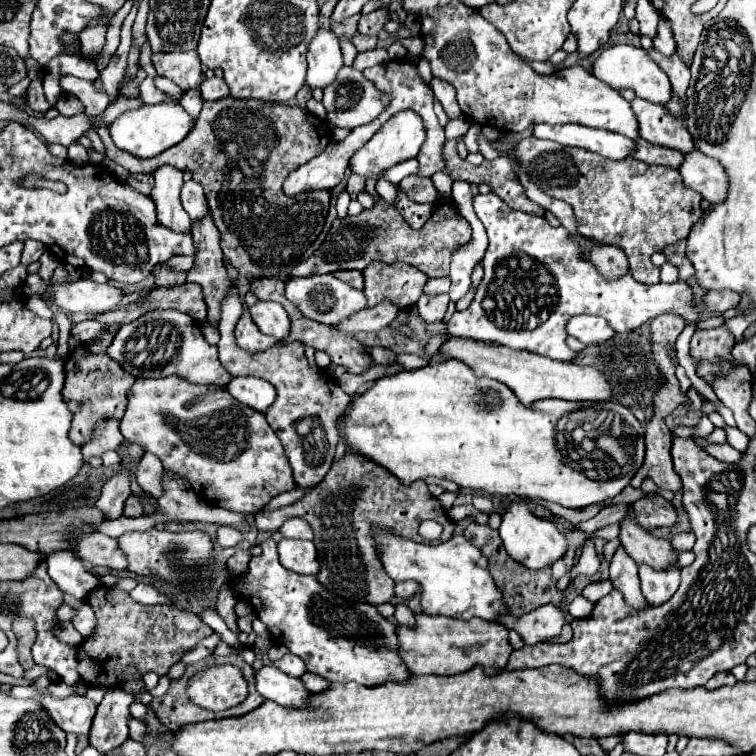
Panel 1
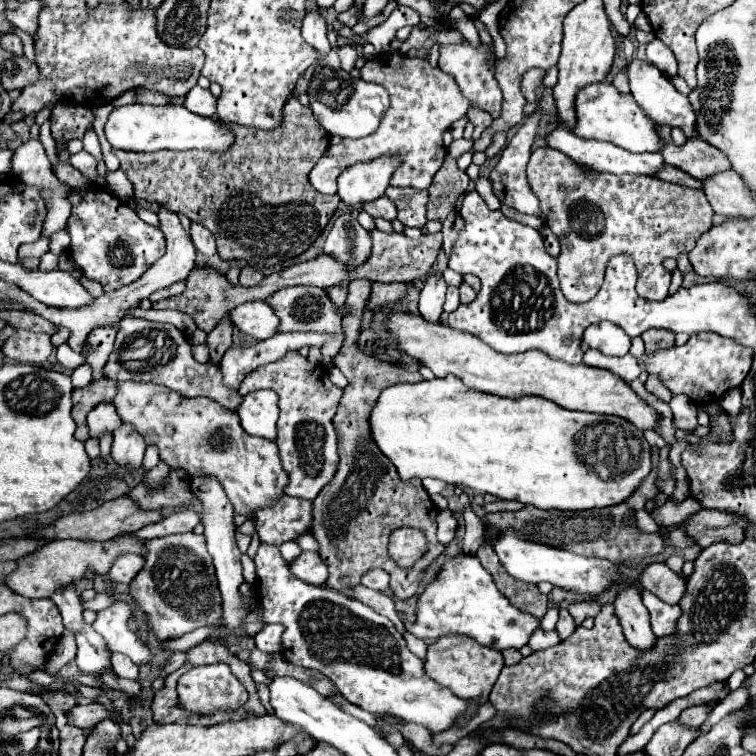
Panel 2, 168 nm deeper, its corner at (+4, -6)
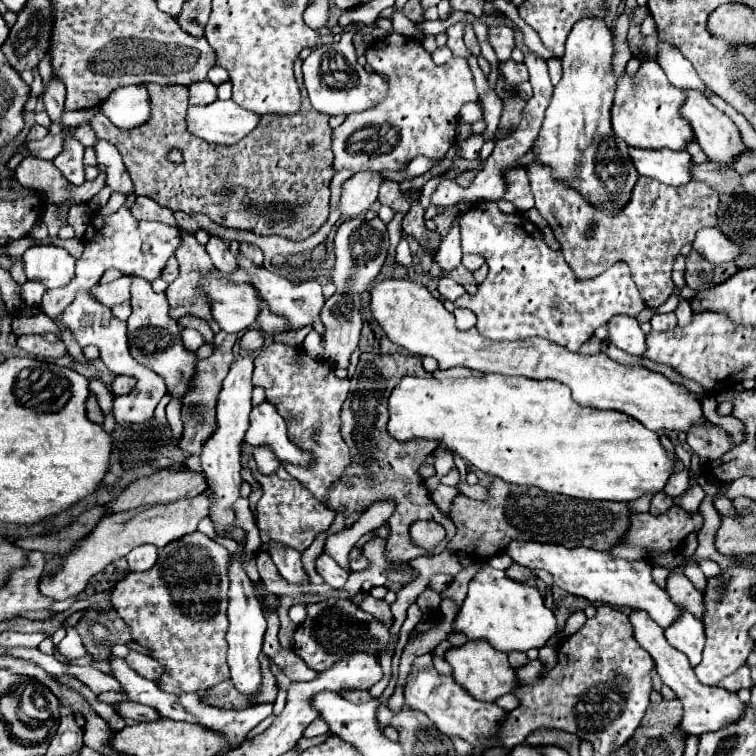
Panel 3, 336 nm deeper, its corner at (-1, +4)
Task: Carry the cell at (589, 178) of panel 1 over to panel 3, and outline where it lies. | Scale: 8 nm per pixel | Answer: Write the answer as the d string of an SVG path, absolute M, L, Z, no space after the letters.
M529 163L527 173L531 179L531 191L535 195L535 207L549 221L549 227L553 229L557 241L561 243L561 251L565 255L565 261L575 271L575 275L579 279L593 279L599 273L607 271L613 263L623 261L629 265L631 277L639 289L639 293L643 295L647 309L661 307L669 299L669 295L673 293L675 283L671 279L671 267L673 267L673 261L679 255L681 247L691 245L695 239L695 233L699 229L717 225L715 213L719 207L719 197L707 183L701 183L701 181L691 181L691 183L681 185L681 187L669 187L669 185L663 185L663 183L651 179L651 177L639 177L629 205L623 211L619 211L617 215L609 215L605 209L593 207L575 189L565 187L563 183L555 181L547 167L543 167L539 163Z

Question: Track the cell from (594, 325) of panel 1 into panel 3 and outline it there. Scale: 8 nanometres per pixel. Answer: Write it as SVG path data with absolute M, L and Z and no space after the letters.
M613 317L609 321L609 341L629 355L641 357L645 353L645 333L639 329L639 321L635 317Z

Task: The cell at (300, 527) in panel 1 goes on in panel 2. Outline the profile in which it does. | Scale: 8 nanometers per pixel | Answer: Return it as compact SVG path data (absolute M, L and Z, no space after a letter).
M306 531L306 533L302 533L298 539L296 539L296 545L300 547L300 549L304 549L304 551L318 551L318 543L314 541L314 537Z

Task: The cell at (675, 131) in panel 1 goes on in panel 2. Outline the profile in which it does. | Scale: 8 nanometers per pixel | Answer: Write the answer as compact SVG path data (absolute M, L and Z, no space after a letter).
M658 125L658 135L662 135L662 151L658 151L668 165L674 165L686 173L690 173L694 179L704 179L708 175L714 175L718 171L730 169L730 161L724 153L720 153L716 147L708 145L706 141L694 137L688 139L682 147L674 145L670 127Z

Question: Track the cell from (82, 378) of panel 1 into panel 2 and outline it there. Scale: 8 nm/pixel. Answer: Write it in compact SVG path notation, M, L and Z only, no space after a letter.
M108 377L92 381L90 385L72 391L72 401L74 401L72 417L76 421L76 433L74 433L76 439L80 441L88 439L88 427L86 427L88 411L92 411L100 403L114 399L116 393L118 393L118 381L108 379Z

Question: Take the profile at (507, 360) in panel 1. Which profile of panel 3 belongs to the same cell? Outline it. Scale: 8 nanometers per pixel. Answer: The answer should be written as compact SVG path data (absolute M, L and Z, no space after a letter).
M383 279L373 285L369 307L373 319L381 325L383 333L393 343L401 345L411 355L429 355L437 359L439 369L461 365L481 373L553 379L567 385L577 403L595 409L615 409L627 413L633 419L639 419L639 423L643 423L651 431L669 429L689 433L697 425L707 425L707 419L701 411L701 401L691 391L671 383L667 377L653 373L645 367L621 365L609 359L605 353L573 353L541 337L521 341L491 341L485 339L475 327L459 331L455 327L453 313L449 313L423 283L413 283L409 279Z

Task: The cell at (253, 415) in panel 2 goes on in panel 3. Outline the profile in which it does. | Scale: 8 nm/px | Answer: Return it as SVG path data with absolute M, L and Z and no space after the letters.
M263 401L251 411L251 425L245 435L245 443L253 447L269 447L275 457L283 463L293 463L297 467L309 467L315 463L315 457L289 441L287 427L277 409Z

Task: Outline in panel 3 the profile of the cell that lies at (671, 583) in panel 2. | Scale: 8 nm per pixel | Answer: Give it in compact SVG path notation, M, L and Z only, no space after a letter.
M671 571L667 581L667 593L683 611L693 613L699 621L703 621L703 593L697 591L685 575Z

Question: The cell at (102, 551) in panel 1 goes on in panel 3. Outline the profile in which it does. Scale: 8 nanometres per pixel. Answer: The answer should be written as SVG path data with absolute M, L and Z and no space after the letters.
M141 545L127 553L127 563L131 571L147 571L157 561L157 547L155 545Z

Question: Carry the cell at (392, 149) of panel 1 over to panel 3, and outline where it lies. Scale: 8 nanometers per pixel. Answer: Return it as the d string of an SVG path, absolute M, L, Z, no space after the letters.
M371 171L355 173L355 177L347 179L341 189L341 201L337 203L341 211L341 221L365 215L377 201L381 181L381 175Z

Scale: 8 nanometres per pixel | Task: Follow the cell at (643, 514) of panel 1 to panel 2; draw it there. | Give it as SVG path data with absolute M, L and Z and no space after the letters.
M700 509L698 513L684 519L682 529L688 537L692 537L700 547L708 547L710 543L728 541L728 543L742 543L744 541L744 527L746 521L740 517L732 517L722 511L708 511Z

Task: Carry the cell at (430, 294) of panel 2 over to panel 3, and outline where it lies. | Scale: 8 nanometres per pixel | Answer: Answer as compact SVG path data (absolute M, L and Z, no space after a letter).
M467 209L463 211L457 211L455 219L453 219L453 225L449 229L449 233L445 235L437 255L435 255L435 263L443 269L443 271L451 271L453 267L457 267L461 263L461 241L459 241L459 217L467 213Z

